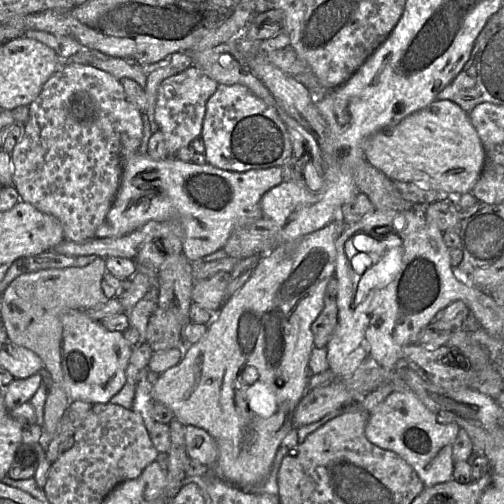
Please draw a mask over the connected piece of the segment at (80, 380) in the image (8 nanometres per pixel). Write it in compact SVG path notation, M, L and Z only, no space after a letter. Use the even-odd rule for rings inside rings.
M70 309L61 316L62 347L61 366L67 392L71 401L84 401L91 404L107 404L126 383L126 369L133 346L125 339L123 332L107 330L99 321L89 318L84 310Z

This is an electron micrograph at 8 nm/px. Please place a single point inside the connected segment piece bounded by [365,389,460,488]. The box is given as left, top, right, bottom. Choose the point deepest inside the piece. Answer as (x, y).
(402, 424)

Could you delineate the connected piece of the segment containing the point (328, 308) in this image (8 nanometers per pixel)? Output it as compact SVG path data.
M334 276L328 282L326 288L324 307L311 326L314 348L326 347L335 330L338 322L337 293L338 281Z

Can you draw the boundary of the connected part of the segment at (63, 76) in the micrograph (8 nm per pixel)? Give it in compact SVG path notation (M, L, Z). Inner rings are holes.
M62 63L58 71L44 84L39 96L28 106L29 119L22 127L21 140L10 153L13 167L13 186L17 190L20 201L30 203L38 210L56 217L63 228L65 239L82 242L95 237L97 228L104 221L114 203L121 180L124 160L132 156L139 148L142 140L143 123L141 112L126 95L120 82L110 74L91 65Z

